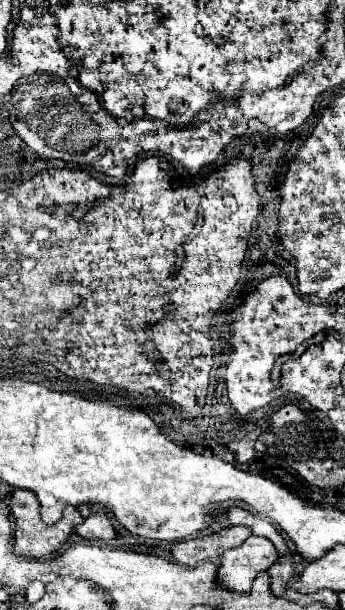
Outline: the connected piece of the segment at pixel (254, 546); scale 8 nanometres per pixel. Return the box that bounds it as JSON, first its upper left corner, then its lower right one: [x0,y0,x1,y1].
[217,536,277,592]

